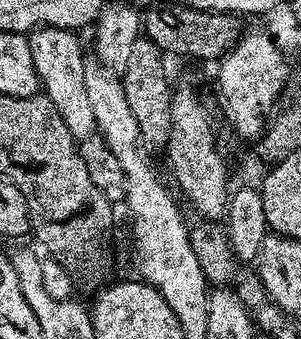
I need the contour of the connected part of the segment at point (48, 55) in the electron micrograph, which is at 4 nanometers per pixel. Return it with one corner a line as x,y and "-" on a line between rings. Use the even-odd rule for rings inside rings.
42,26
31,31
26,41
32,63
40,77
43,93
47,94
54,108
58,108
58,116
66,120
66,128
70,128
72,137
79,140
94,133
96,121
94,107
90,105
90,96
86,96
86,55
76,37
77,35
70,30
63,30
57,26

